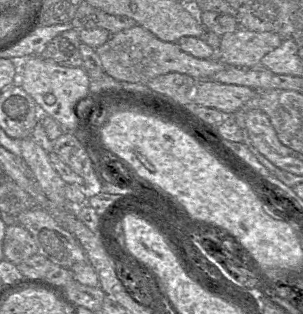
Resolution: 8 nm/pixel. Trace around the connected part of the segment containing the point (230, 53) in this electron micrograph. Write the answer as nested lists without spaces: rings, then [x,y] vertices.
[[[239,27],[220,37],[216,59],[237,68],[258,67],[261,59],[282,42],[282,38],[276,33],[255,32]]]

